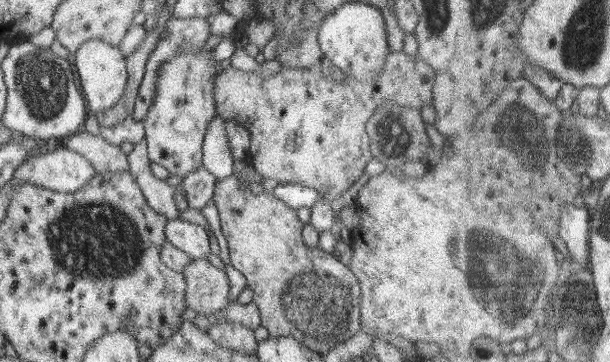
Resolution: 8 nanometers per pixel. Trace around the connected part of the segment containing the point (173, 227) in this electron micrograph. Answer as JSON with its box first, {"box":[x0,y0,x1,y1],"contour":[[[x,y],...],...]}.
{"box":[165,216,211,259],"contour":[[[179,216],[169,219],[165,230],[166,240],[186,252],[193,259],[209,258],[211,248],[209,236],[199,225],[180,220]]]}

